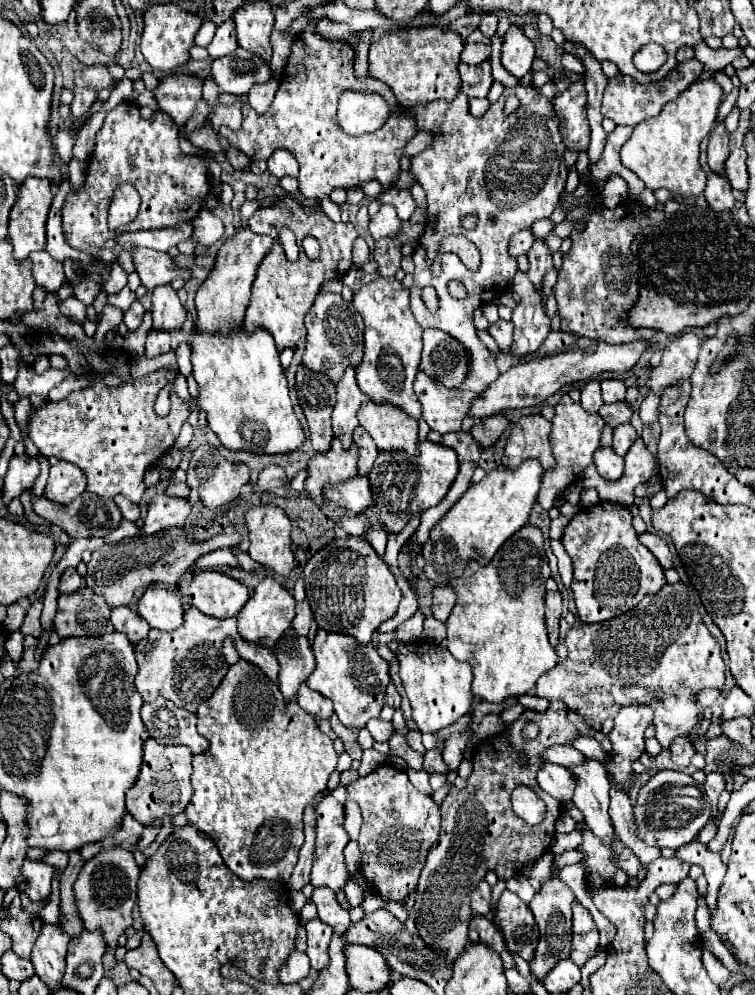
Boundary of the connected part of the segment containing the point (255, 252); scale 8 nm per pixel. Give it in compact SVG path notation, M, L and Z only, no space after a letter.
M237 228L237 232L223 242L215 256L215 264L207 276L207 280L201 284L195 296L197 306L197 328L205 332L229 332L237 324L243 322L247 302L251 298L251 286L255 282L255 270L259 268L261 260L273 246L273 238L267 234L253 234L251 228Z

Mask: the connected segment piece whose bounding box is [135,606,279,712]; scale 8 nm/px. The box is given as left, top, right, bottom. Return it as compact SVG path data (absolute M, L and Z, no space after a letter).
M191 606L183 614L183 624L173 634L151 630L149 636L135 646L135 658L139 664L139 672L135 676L137 692L143 696L145 702L151 702L157 696L163 696L175 702L175 706L183 706L185 710L195 712L197 706L215 692L215 688L219 686L219 682L223 680L229 668L221 652L225 638L233 638L239 656L257 664L277 684L279 664L275 654L261 642L249 642L241 638L237 632L237 616L221 618L221 620L209 618Z

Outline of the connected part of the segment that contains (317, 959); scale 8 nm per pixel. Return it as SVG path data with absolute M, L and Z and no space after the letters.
M315 918L305 924L305 930L307 930L307 946L309 946L305 954L309 956L311 966L315 970L321 970L329 962L327 951L331 936L333 936L333 928L327 926L325 922L321 922L319 918Z

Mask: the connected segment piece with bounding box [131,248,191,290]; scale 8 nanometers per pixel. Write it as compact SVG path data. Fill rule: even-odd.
M133 248L131 250L135 272L141 278L141 284L151 290L163 282L171 282L175 278L191 278L189 270L181 270L173 264L167 252L157 252L151 248Z

